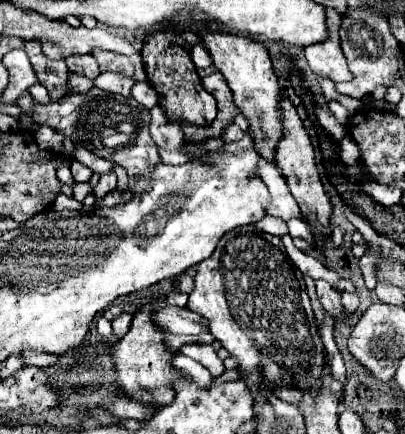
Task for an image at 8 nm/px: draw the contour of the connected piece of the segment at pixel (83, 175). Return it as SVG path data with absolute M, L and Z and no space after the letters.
M72 161L70 169L72 169L72 175L74 175L76 183L86 183L92 177L92 169L88 169L86 165L82 165L80 161Z

